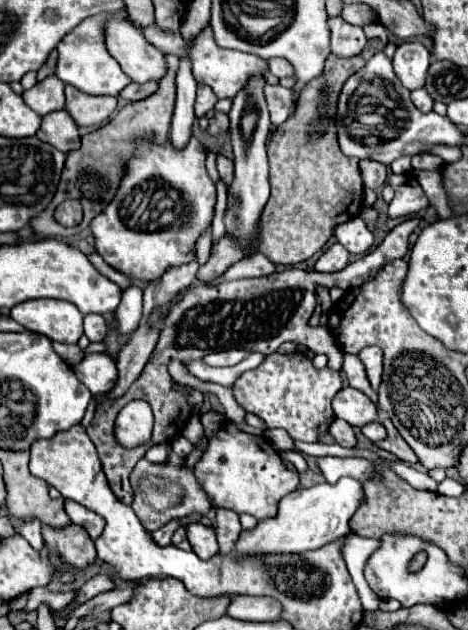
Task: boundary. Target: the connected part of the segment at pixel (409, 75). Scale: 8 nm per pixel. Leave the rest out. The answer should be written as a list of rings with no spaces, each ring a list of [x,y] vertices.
[[[419,42],[399,44],[397,52],[393,56],[395,74],[401,78],[403,86],[409,90],[425,86],[425,76],[427,76],[429,64],[431,64],[431,54]]]

